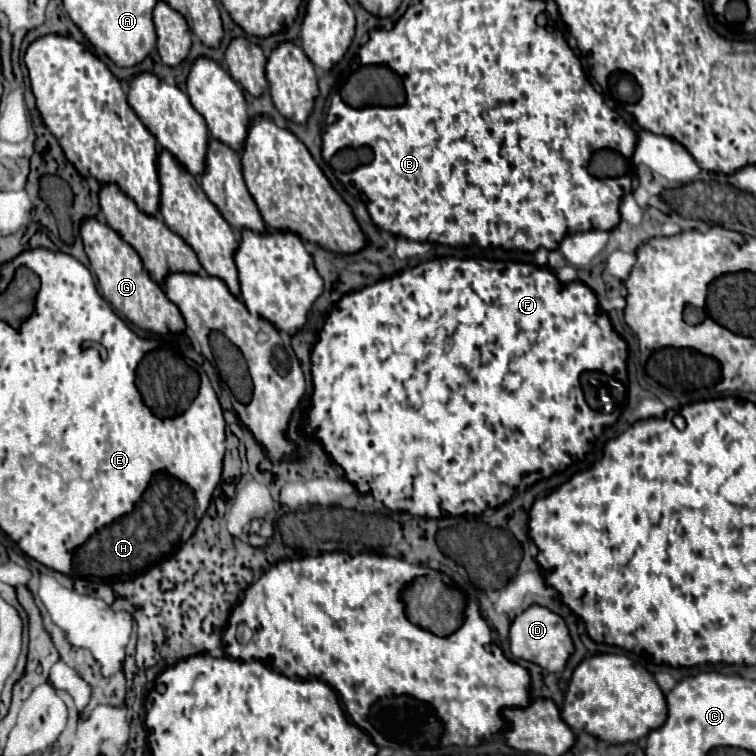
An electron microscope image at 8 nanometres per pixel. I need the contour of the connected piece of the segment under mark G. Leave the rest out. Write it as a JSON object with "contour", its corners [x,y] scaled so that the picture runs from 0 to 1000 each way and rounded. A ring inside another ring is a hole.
{"contour":[[[120,288],[120,291],[110,291],[110,302],[104,307],[112,325],[112,336],[120,347],[120,354],[131,370],[134,386],[142,399],[147,399],[157,413],[163,413],[179,431],[192,434],[197,439],[208,439],[208,442],[242,439],[245,426],[237,407],[231,407],[231,402],[221,397],[213,378],[202,373],[197,362],[189,357],[189,347],[184,336],[149,302],[131,294],[128,288]]]}

